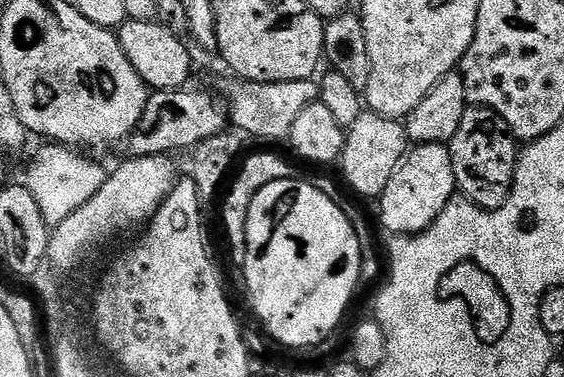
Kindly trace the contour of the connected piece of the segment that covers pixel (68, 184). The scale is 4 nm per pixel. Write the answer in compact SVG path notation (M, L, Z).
M43 145L35 155L35 160L31 163L31 168L27 171L25 186L29 193L33 193L33 198L37 200L37 206L41 209L41 217L45 217L48 227L54 229L65 221L85 201L89 201L105 185L109 171L101 164L94 163L91 159L86 159L86 154L80 153L75 149L68 149L63 145Z

